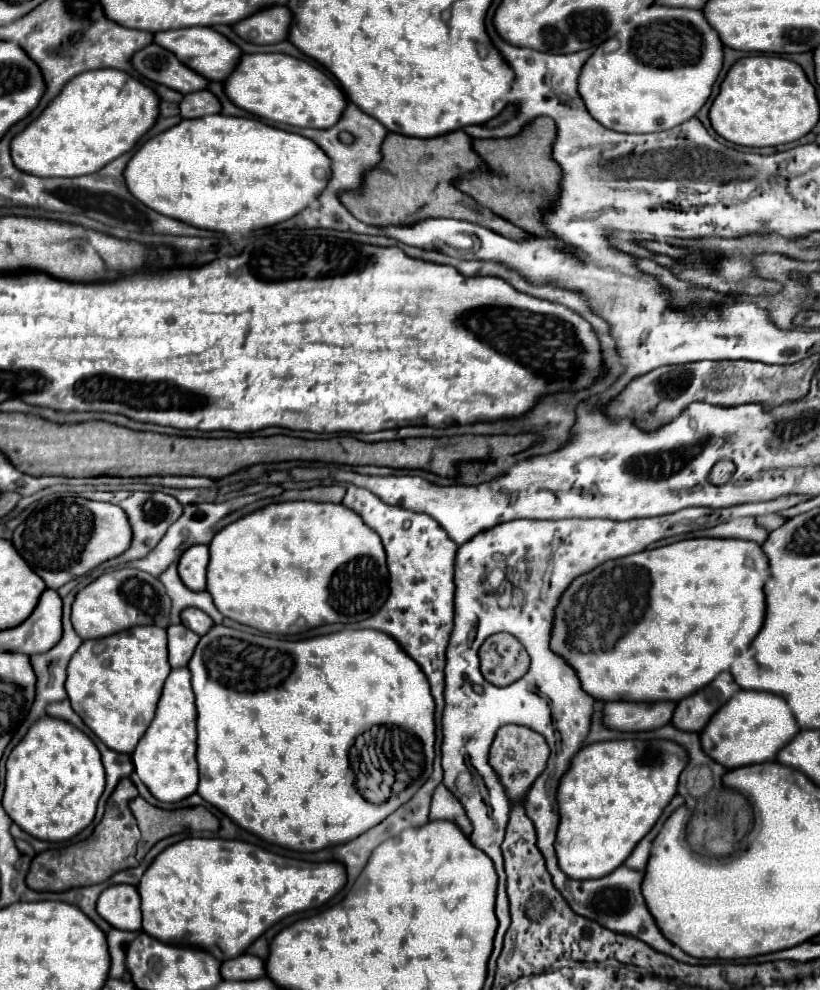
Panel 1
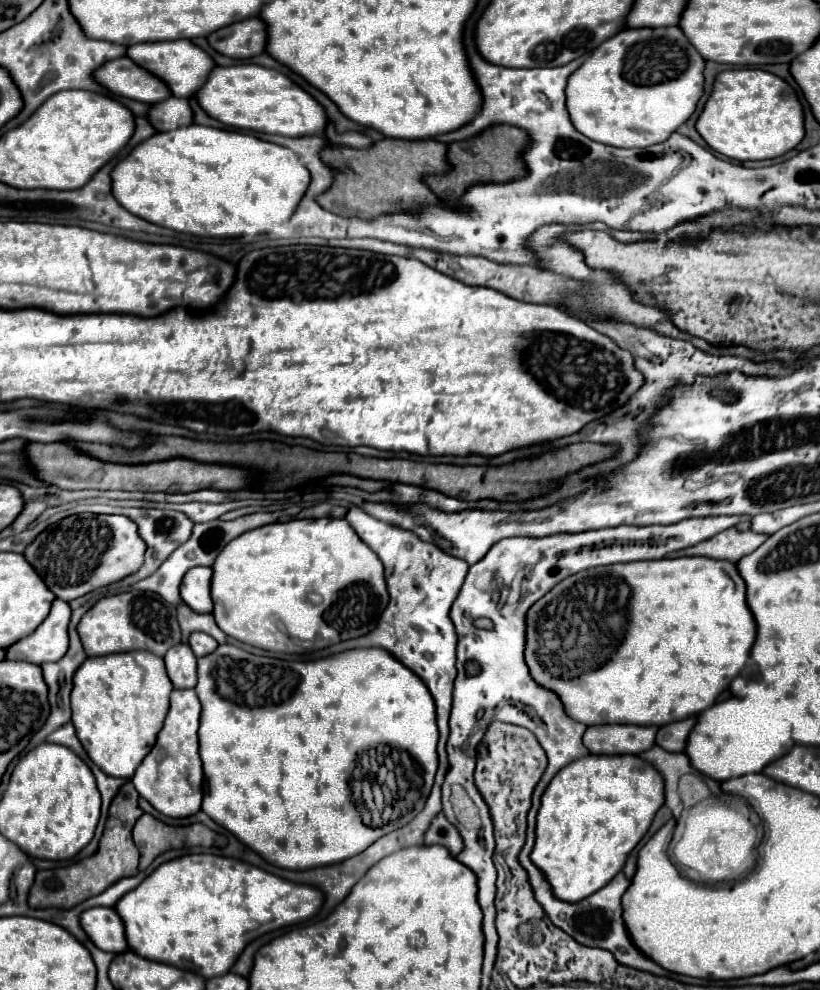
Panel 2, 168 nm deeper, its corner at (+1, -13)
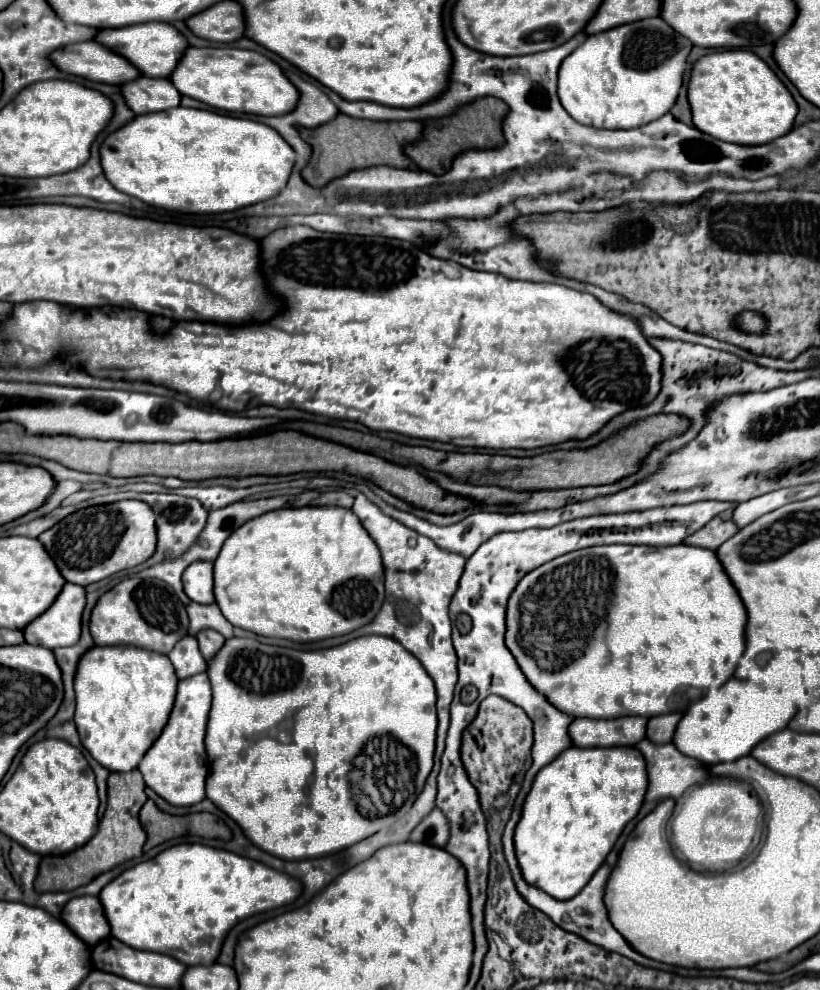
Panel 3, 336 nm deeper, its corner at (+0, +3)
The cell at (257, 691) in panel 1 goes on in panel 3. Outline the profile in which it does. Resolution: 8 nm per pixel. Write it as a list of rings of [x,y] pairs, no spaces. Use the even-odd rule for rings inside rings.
[[[364,636],[328,650],[302,652],[292,648],[280,648],[256,642],[252,638],[226,640],[216,658],[208,664],[208,676],[212,682],[212,710],[206,728],[206,752],[210,760],[210,774],[206,782],[206,796],[226,812],[244,832],[244,836],[260,850],[278,856],[282,860],[306,860],[320,858],[392,826],[400,816],[412,808],[416,796],[424,788],[424,780],[432,770],[434,740],[436,740],[436,694],[434,682],[416,656],[404,650],[396,640],[388,636]]]

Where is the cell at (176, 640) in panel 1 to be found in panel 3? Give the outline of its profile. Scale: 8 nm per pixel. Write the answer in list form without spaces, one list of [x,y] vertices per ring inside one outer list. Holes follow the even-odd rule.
[[[184,636],[184,640],[180,640],[180,644],[176,644],[176,648],[172,648],[168,658],[174,664],[180,680],[206,672],[206,668],[208,668],[208,664],[200,656],[196,638],[192,638],[192,636]]]

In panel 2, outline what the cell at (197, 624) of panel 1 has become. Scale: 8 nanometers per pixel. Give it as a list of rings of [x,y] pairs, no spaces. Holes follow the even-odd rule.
[[[193,632],[189,638],[189,646],[195,652],[195,656],[199,658],[199,656],[205,656],[207,652],[213,652],[217,648],[217,642],[203,632]]]

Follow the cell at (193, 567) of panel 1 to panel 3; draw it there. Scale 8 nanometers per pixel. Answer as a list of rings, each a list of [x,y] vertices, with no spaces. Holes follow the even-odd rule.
[[[196,562],[186,568],[182,582],[184,582],[184,592],[192,602],[198,602],[198,604],[214,602],[212,572],[214,572],[212,562]]]

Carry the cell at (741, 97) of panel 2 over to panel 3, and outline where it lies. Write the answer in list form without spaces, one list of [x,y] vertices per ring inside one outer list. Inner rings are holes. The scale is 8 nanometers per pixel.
[[[722,50],[702,56],[690,70],[688,102],[694,126],[722,142],[756,146],[792,130],[798,106],[778,76],[748,50]]]

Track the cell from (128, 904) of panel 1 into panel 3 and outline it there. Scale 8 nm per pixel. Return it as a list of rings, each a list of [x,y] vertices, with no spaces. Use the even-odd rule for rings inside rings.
[[[96,896],[72,898],[62,908],[60,920],[88,946],[110,936],[108,920],[104,920],[104,910]]]

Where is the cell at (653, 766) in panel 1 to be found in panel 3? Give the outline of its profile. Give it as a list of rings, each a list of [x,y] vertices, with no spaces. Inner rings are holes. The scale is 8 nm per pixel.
[[[632,746],[614,748],[568,748],[554,762],[544,766],[522,804],[520,820],[514,828],[514,850],[520,872],[530,886],[542,888],[556,900],[568,900],[584,888],[592,872],[602,866],[624,826],[638,814],[648,788],[646,762]]]

